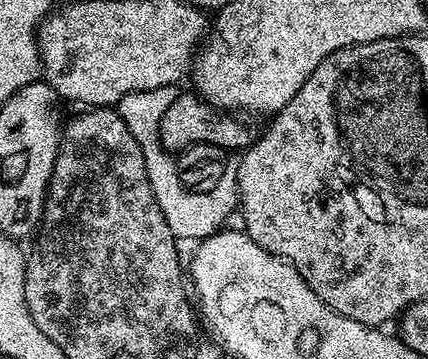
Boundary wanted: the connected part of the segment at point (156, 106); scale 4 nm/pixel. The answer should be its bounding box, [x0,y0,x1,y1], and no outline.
[115,85,241,241]

